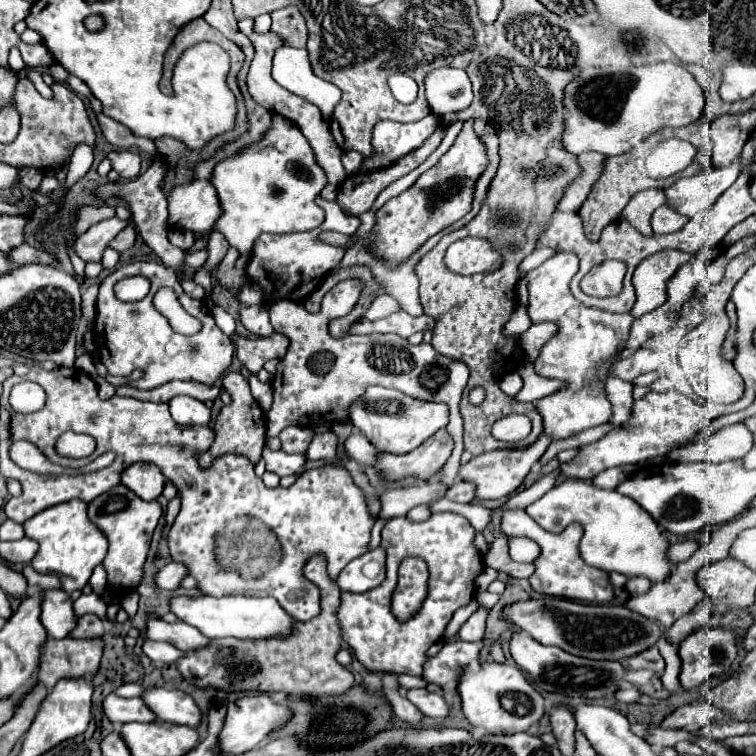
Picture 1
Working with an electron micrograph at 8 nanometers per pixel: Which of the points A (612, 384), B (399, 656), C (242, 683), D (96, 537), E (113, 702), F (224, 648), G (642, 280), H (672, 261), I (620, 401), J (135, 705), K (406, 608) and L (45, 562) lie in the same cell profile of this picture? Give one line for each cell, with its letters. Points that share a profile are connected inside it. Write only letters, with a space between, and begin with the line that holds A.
A I
B
C F
D L
E J
G H
K

